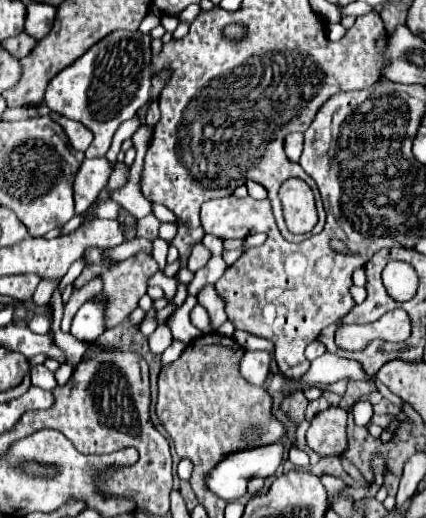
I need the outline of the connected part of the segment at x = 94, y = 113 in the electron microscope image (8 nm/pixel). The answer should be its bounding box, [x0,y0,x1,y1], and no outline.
[46,30,150,158]

